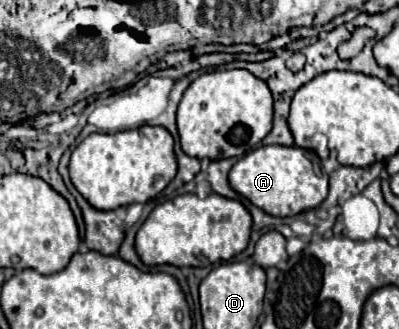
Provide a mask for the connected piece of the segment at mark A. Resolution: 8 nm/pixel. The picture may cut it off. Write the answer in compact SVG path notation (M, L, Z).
M261 146L231 168L229 180L237 194L277 218L303 214L327 198L327 172L323 170L321 158L297 146Z

